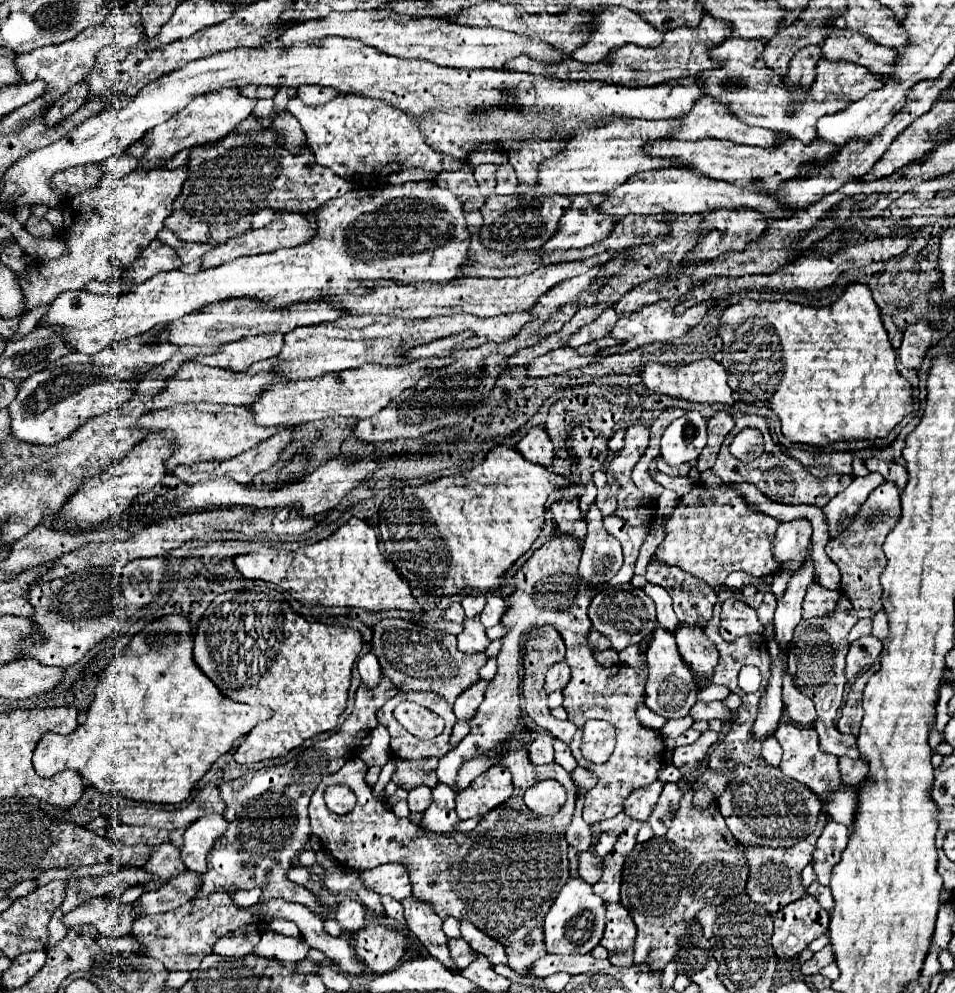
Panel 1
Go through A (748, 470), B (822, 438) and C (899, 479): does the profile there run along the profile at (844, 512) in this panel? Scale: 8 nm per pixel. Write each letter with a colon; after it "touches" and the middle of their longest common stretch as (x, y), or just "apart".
A: touches (838, 494)
B: apart
C: touches (879, 474)

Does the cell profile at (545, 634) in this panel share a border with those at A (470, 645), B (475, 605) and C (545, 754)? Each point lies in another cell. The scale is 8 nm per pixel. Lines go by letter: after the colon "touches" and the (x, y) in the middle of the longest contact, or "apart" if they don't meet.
A: apart
B: apart
C: touches (548, 733)

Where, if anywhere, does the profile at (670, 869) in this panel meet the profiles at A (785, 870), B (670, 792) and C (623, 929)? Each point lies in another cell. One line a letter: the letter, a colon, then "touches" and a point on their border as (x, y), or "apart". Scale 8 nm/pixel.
A: touches (748, 868)
B: touches (672, 819)
C: touches (635, 926)

